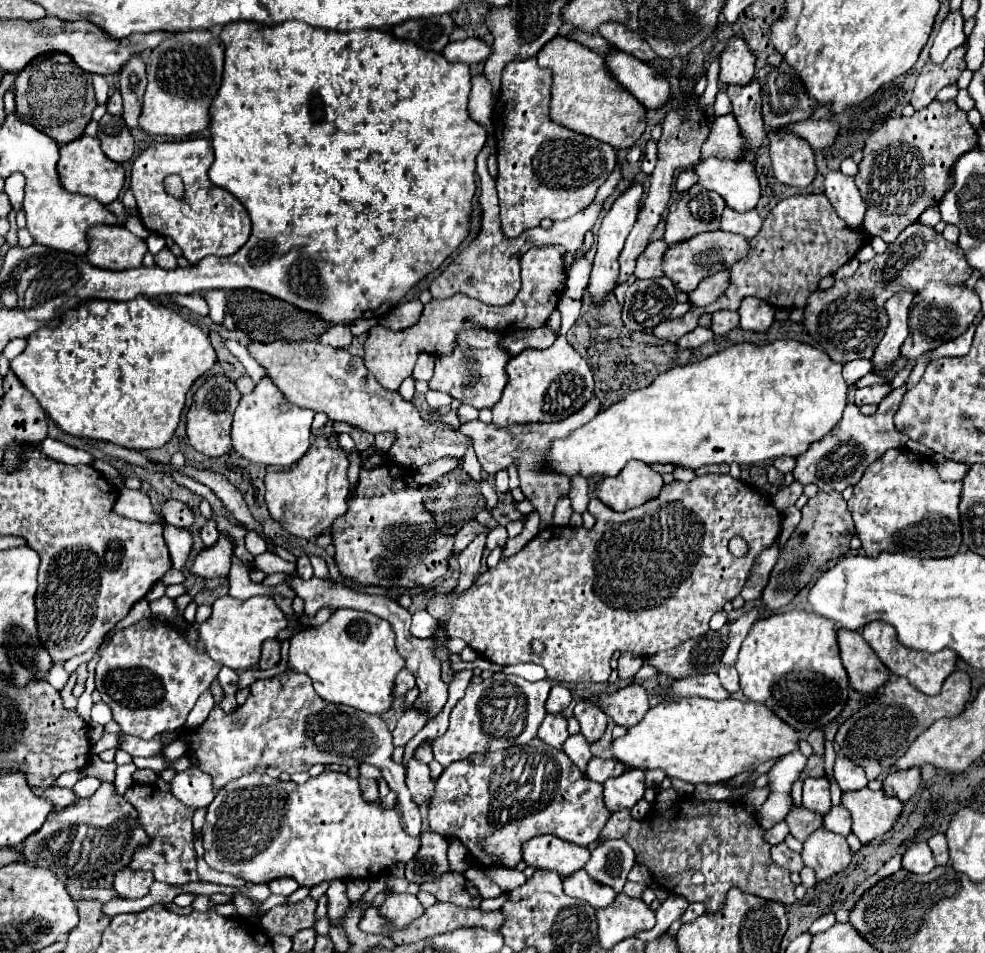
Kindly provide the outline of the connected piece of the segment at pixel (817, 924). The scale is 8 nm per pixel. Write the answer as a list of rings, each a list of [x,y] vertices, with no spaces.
[[[830,912],[828,914],[820,916],[820,918],[815,920],[811,927],[809,928],[808,932],[810,932],[810,934],[812,935],[815,935],[820,932],[828,930],[835,923],[836,923],[835,915],[833,912]]]

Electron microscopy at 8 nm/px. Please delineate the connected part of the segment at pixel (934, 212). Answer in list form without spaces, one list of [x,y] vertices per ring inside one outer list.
[[[928,208],[928,210],[924,210],[922,216],[920,216],[920,222],[934,228],[934,226],[940,222],[940,210],[938,210],[938,208]]]

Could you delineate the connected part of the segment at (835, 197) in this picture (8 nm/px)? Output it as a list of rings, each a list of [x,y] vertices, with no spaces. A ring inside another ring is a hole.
[[[834,170],[826,176],[824,188],[826,188],[824,194],[828,196],[830,204],[838,212],[838,216],[842,220],[846,220],[848,226],[852,226],[852,228],[860,226],[864,220],[866,204],[860,198],[860,192],[854,184],[854,178],[844,176],[840,170]]]

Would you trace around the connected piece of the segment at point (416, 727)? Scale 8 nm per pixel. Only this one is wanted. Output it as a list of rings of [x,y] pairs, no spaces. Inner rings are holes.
[[[408,710],[396,724],[392,736],[394,736],[394,746],[404,746],[408,744],[422,728],[426,726],[426,716],[416,712],[416,710]]]

